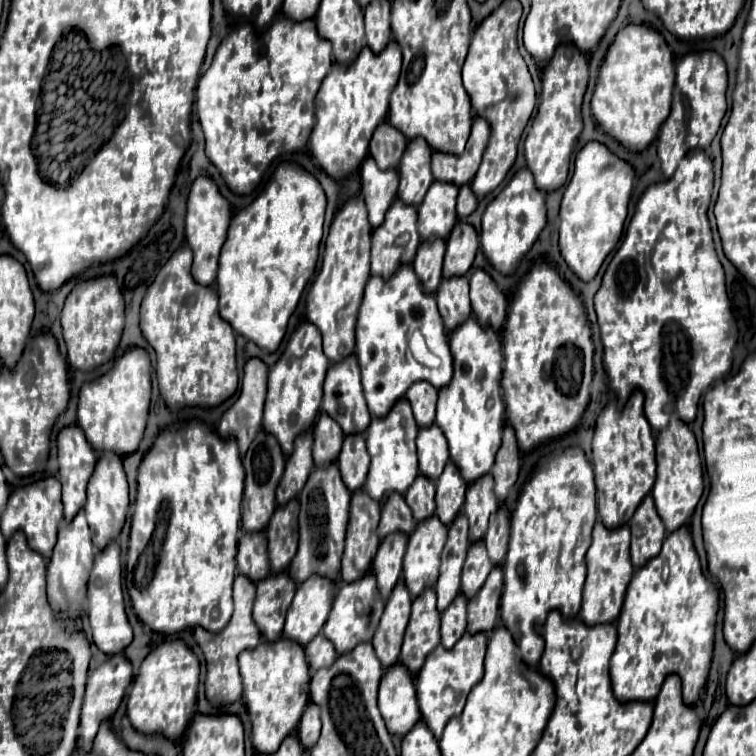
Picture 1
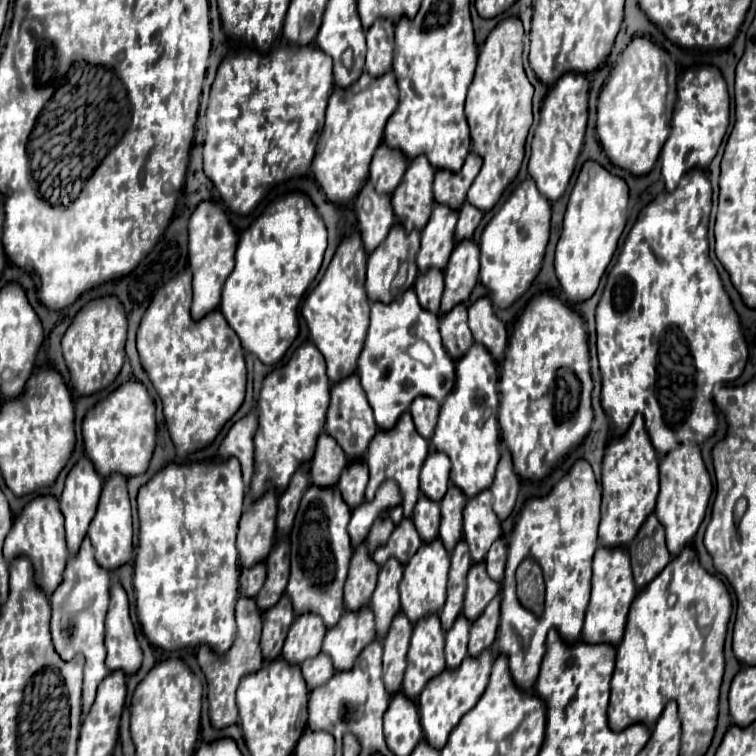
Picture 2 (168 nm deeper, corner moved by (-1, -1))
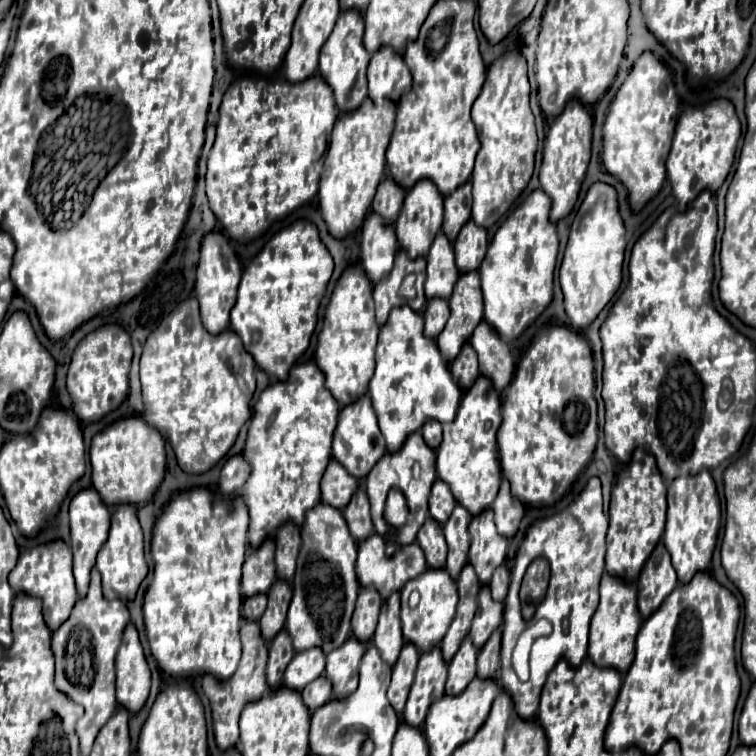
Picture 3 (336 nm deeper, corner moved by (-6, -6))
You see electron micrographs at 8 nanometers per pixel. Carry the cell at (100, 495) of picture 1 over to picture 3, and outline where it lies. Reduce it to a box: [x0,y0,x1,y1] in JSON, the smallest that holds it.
[97,506,149,602]

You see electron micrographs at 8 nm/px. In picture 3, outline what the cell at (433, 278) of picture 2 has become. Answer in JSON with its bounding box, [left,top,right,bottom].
[423,298,449,338]

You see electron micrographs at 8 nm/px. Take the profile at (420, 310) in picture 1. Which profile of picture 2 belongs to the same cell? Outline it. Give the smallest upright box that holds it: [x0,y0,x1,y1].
[358,287,456,429]

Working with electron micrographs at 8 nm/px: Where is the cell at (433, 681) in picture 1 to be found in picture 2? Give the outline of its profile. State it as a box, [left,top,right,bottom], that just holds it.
[418,649,492,749]

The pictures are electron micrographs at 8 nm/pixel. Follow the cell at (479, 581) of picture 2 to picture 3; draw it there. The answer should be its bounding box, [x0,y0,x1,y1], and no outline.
[469,586,503,650]

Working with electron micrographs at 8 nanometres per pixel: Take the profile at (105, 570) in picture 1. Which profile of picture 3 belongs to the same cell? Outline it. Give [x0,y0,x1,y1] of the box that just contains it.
[115,624,151,714]

